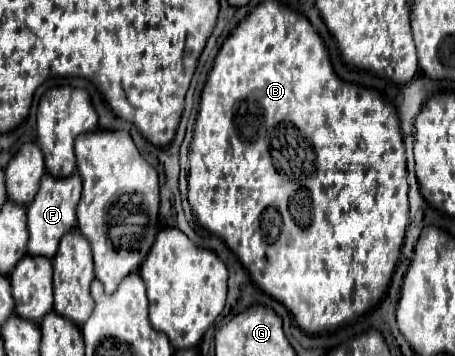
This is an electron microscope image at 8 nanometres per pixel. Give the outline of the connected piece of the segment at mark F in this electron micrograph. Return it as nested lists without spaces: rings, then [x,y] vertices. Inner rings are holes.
[[[46,174],[46,178],[42,178],[40,190],[38,190],[34,202],[26,210],[28,234],[30,234],[28,256],[44,256],[50,260],[54,258],[60,238],[74,228],[74,210],[78,206],[80,192],[82,192],[82,180],[76,174],[72,174],[70,178],[54,178],[54,176]]]

